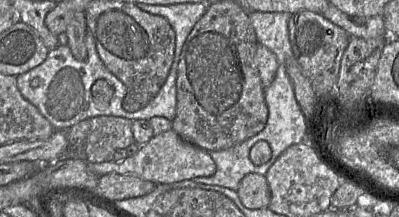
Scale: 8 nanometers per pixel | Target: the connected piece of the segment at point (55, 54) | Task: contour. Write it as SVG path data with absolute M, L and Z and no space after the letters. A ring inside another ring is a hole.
M88 29L85 36L88 55L85 61L75 59L68 45L60 44L49 50L42 64L17 76L17 87L22 96L39 110L55 130L67 130L82 120L96 116L115 116L131 120L131 115L122 105L126 87L106 68L93 40ZM97 80L105 80L114 88L114 95L107 104L96 102L92 96L91 88Z

